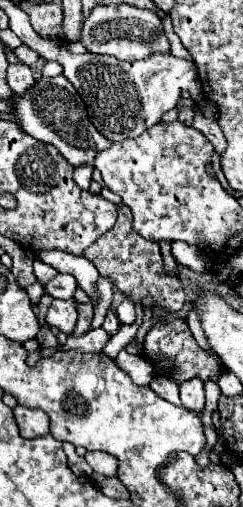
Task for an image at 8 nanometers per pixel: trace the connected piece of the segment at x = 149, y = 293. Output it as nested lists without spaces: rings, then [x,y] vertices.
[[[122,202],[117,208],[119,216],[115,226],[109,232],[105,232],[99,240],[95,240],[95,244],[91,244],[87,252],[83,252],[83,256],[99,268],[101,276],[109,276],[115,282],[115,286],[135,302],[143,300],[143,306],[159,306],[167,312],[179,312],[185,304],[185,292],[181,282],[177,280],[177,274],[167,274],[163,270],[159,244],[143,240],[143,236],[139,236],[131,228],[131,210]]]

